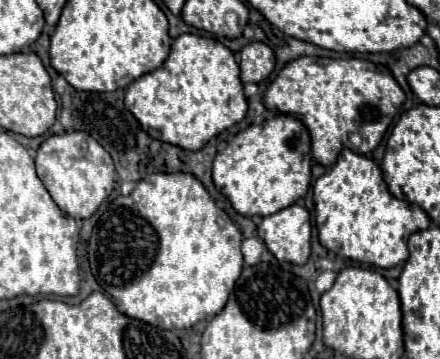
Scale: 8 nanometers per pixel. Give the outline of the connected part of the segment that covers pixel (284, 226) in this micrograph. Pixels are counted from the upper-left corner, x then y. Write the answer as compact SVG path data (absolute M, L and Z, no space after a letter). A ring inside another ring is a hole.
M290 205L268 215L258 225L258 235L268 251L292 265L304 265L310 257L310 213L302 205Z

